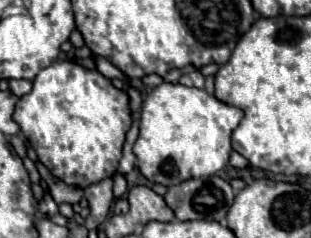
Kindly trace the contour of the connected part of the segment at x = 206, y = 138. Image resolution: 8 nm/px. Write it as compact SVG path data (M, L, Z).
M182 84L156 86L142 104L140 136L134 144L140 172L156 184L174 186L192 178L208 178L228 164L230 136L240 124L242 110L220 102L206 90Z

